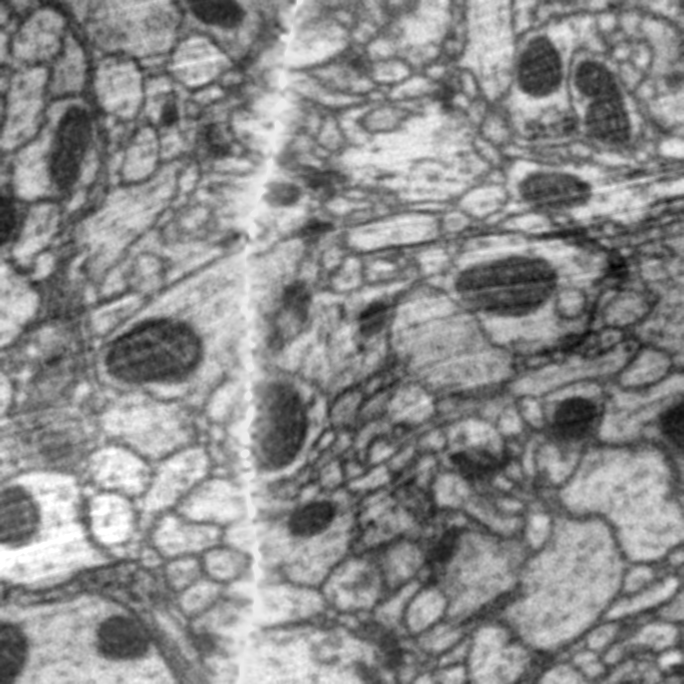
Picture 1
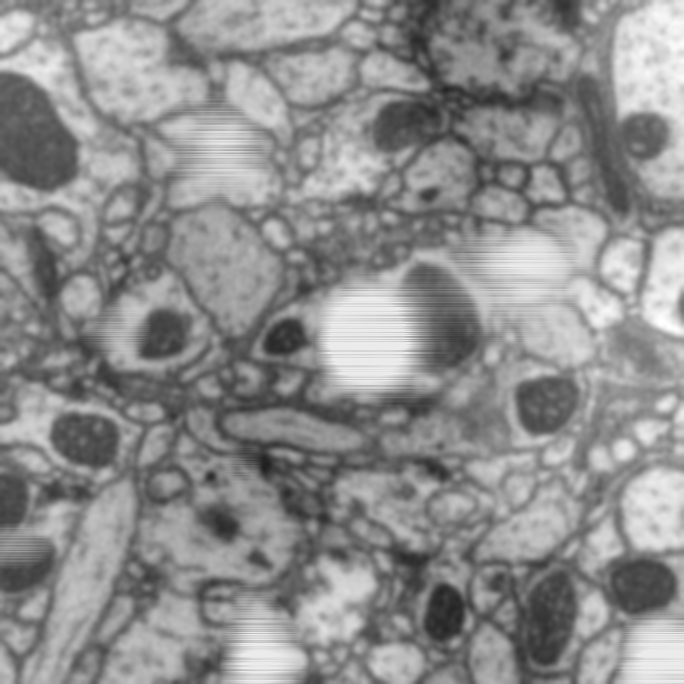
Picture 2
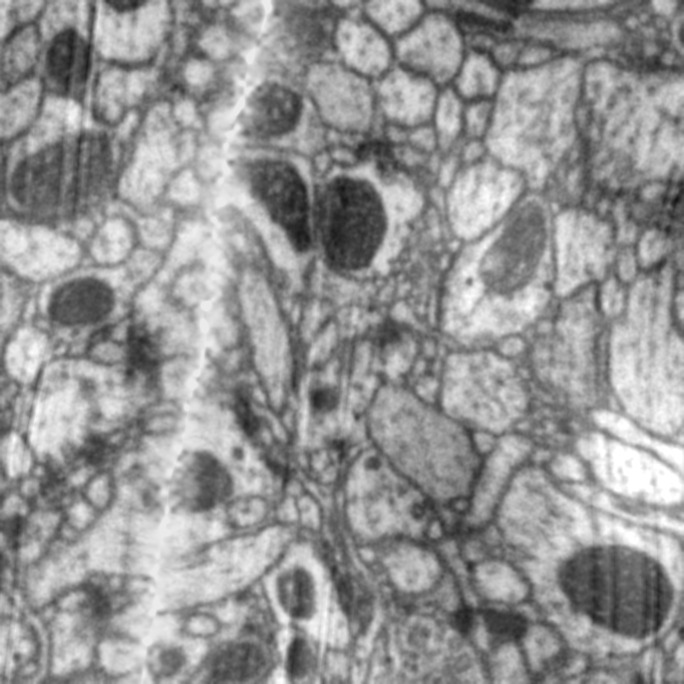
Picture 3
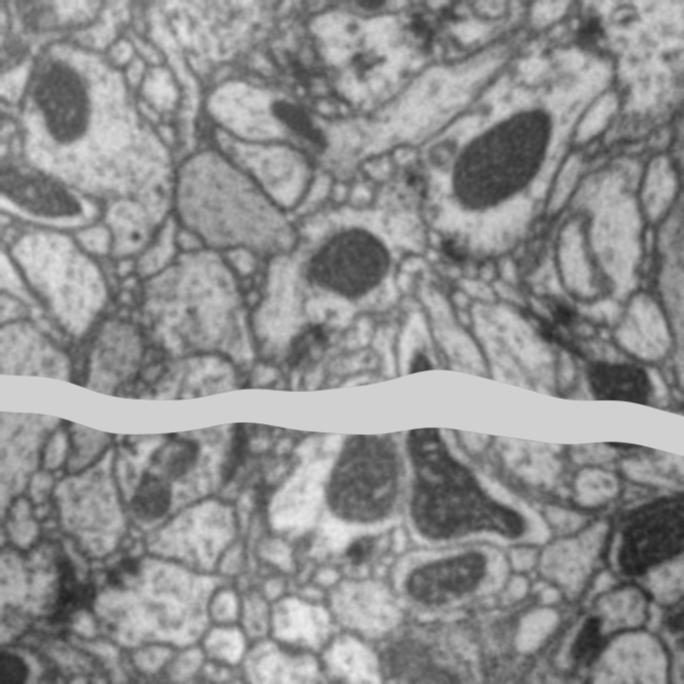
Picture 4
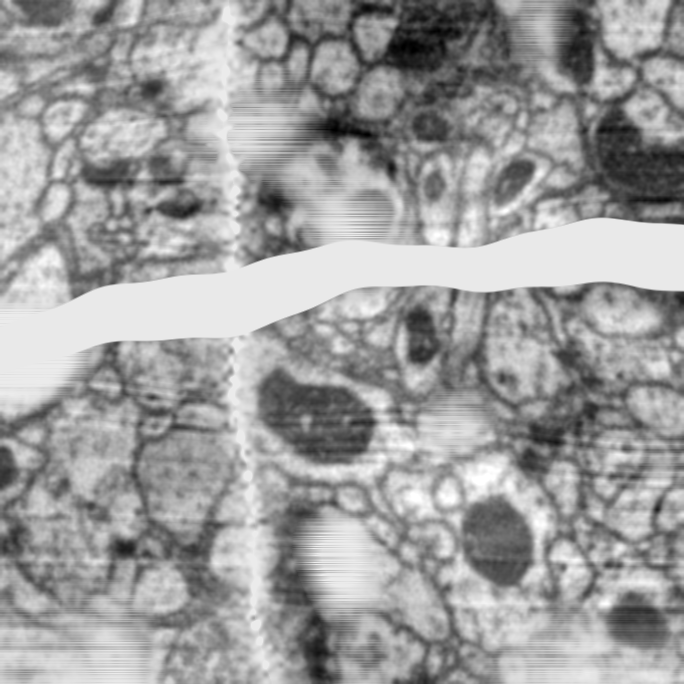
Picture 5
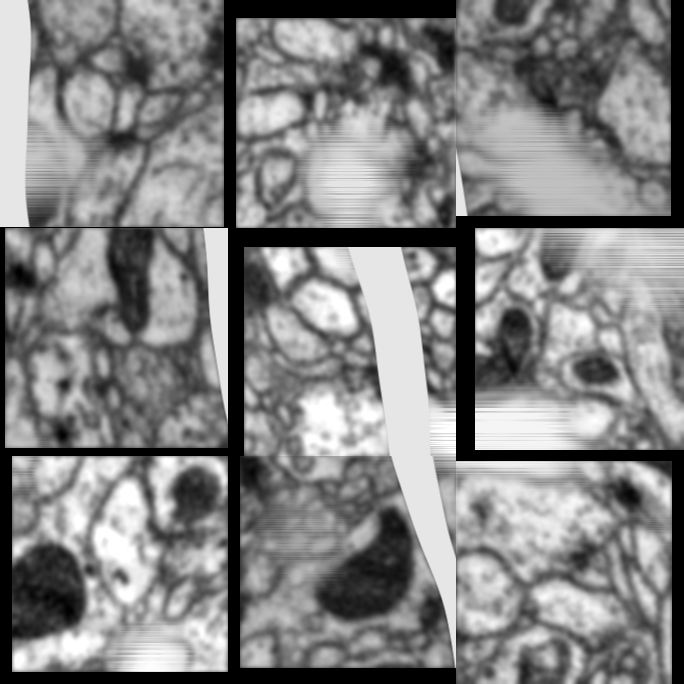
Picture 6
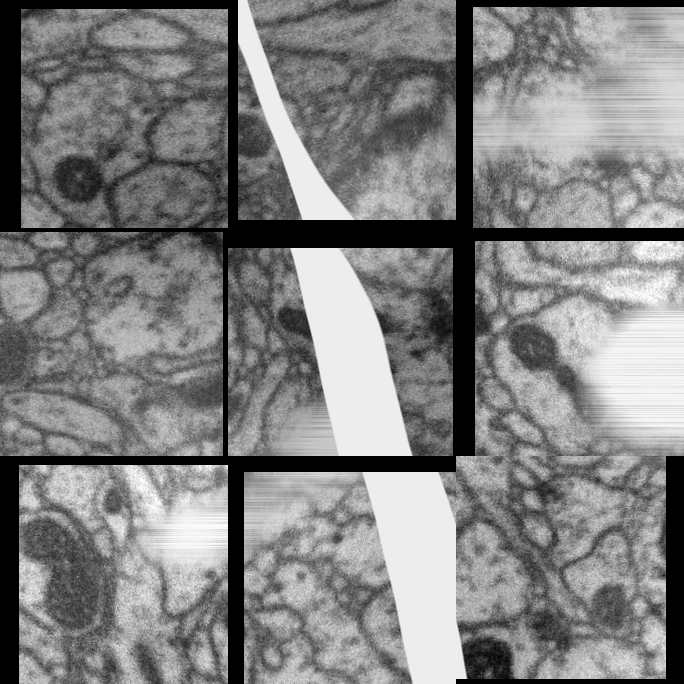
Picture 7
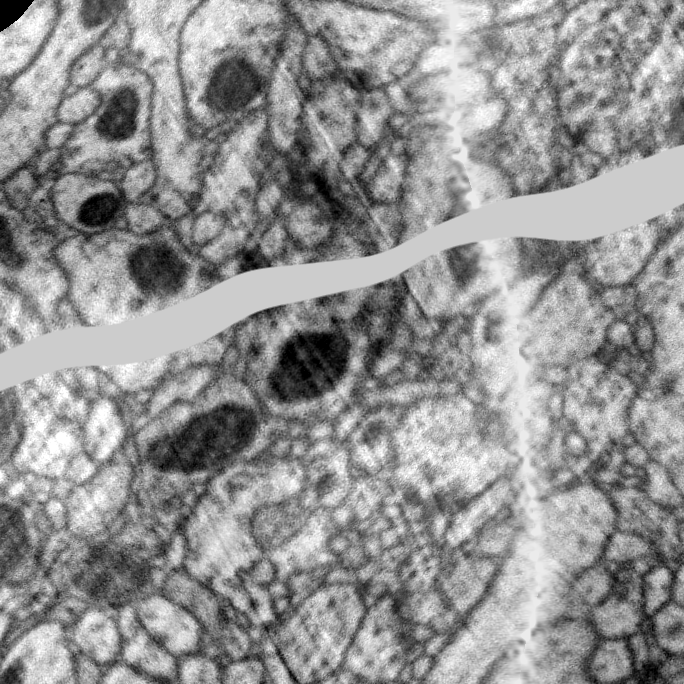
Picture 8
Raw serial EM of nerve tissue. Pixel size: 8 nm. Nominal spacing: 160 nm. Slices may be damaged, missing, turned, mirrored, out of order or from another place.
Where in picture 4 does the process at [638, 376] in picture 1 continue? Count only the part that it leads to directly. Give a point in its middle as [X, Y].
[158, 88]

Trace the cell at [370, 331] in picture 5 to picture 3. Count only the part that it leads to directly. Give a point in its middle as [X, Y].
[315, 316]

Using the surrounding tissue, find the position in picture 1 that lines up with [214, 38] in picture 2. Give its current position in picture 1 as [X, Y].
[569, 569]

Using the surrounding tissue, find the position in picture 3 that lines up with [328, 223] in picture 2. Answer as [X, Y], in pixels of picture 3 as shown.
[425, 331]

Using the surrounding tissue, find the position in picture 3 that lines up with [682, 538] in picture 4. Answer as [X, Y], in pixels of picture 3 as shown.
[54, 157]

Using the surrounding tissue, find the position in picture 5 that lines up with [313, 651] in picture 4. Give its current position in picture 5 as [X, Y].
[341, 57]

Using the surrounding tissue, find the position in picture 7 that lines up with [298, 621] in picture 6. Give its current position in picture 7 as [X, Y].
[440, 409]

